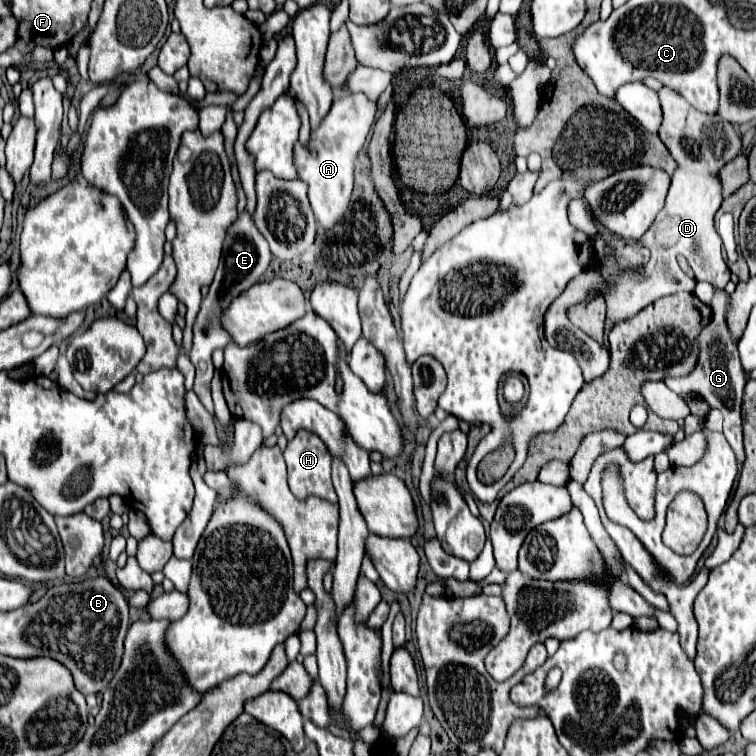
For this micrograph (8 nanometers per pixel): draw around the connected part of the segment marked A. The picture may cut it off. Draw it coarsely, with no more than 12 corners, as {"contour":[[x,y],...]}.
{"contour":[[363,93],[333,101],[295,145],[299,179],[315,219],[333,231],[353,193],[353,161],[377,101]]}

